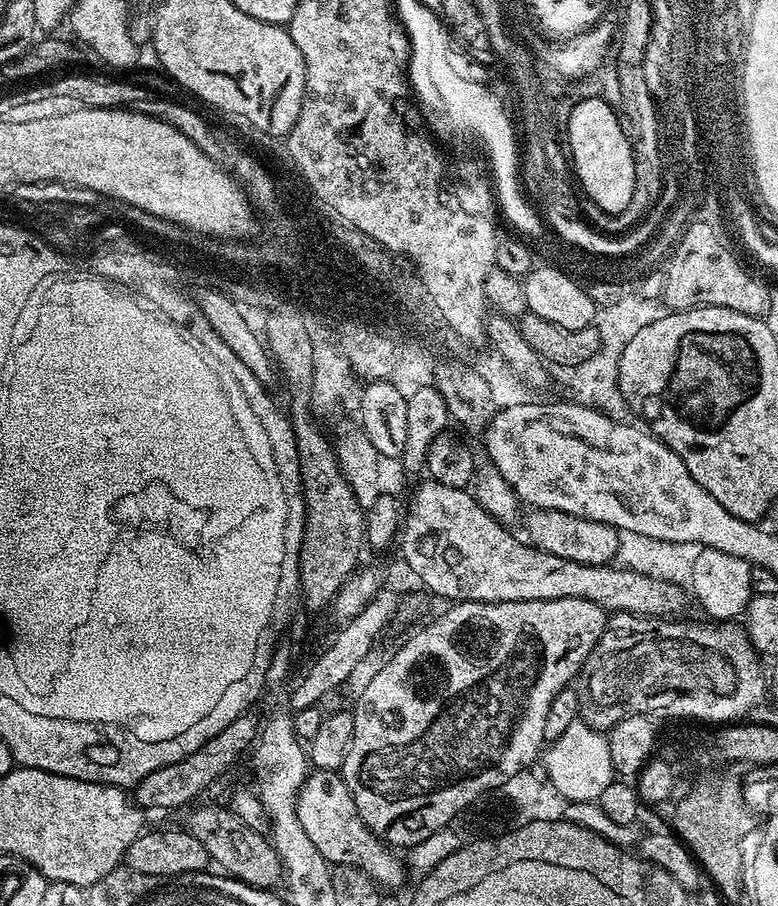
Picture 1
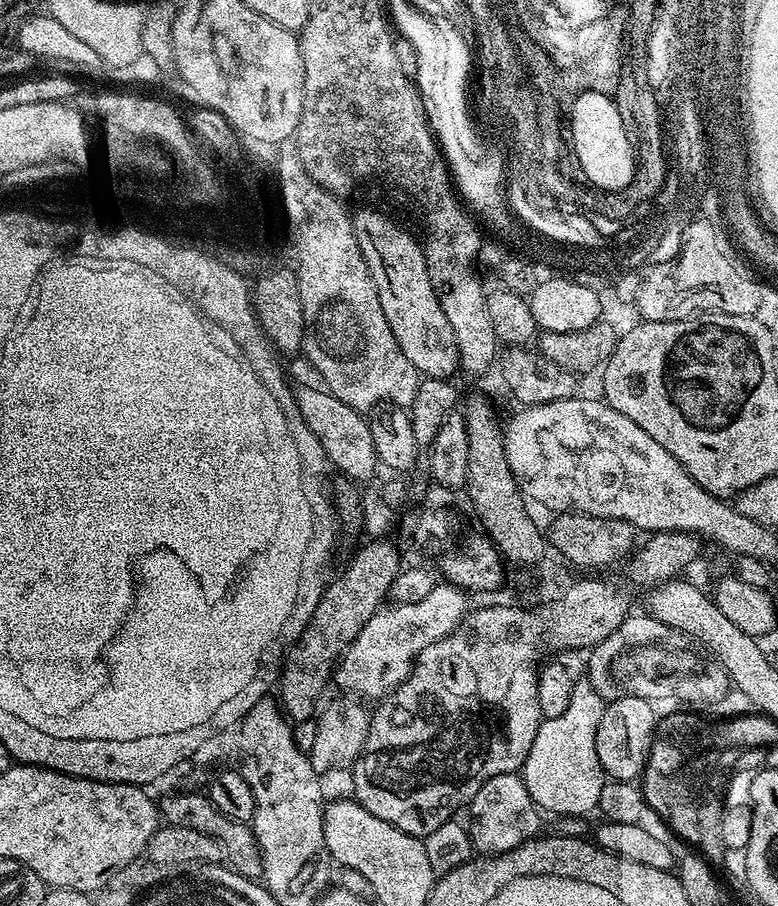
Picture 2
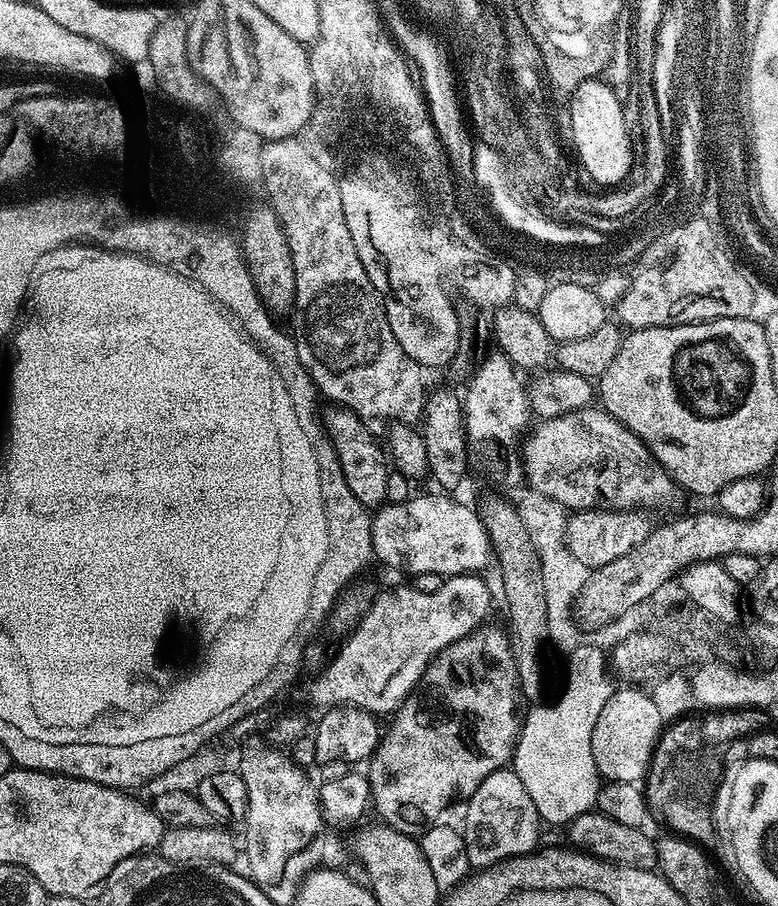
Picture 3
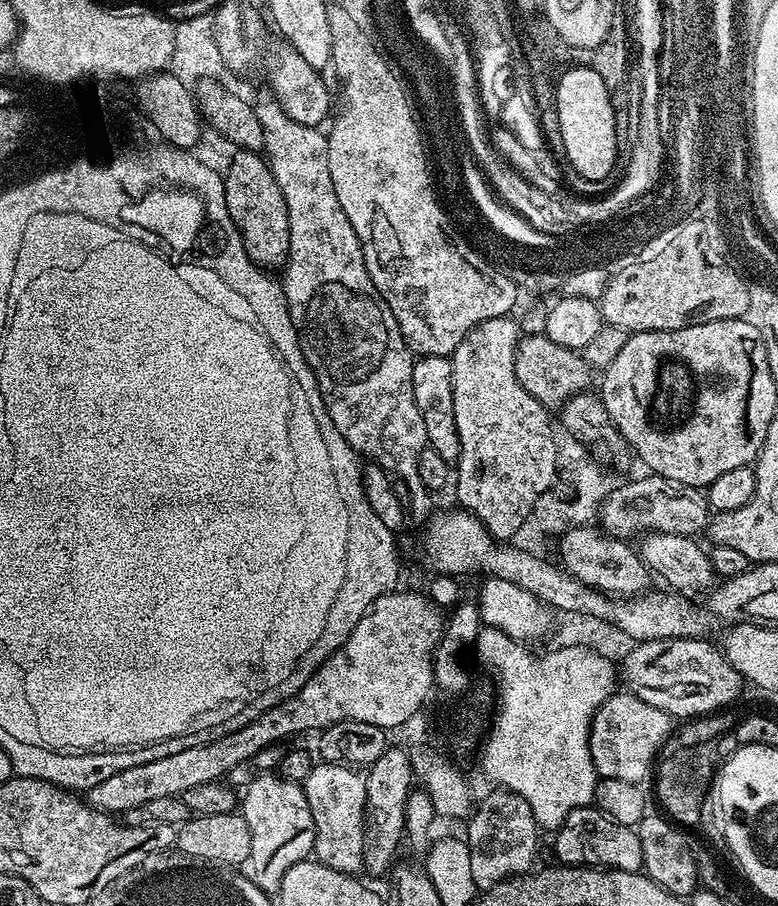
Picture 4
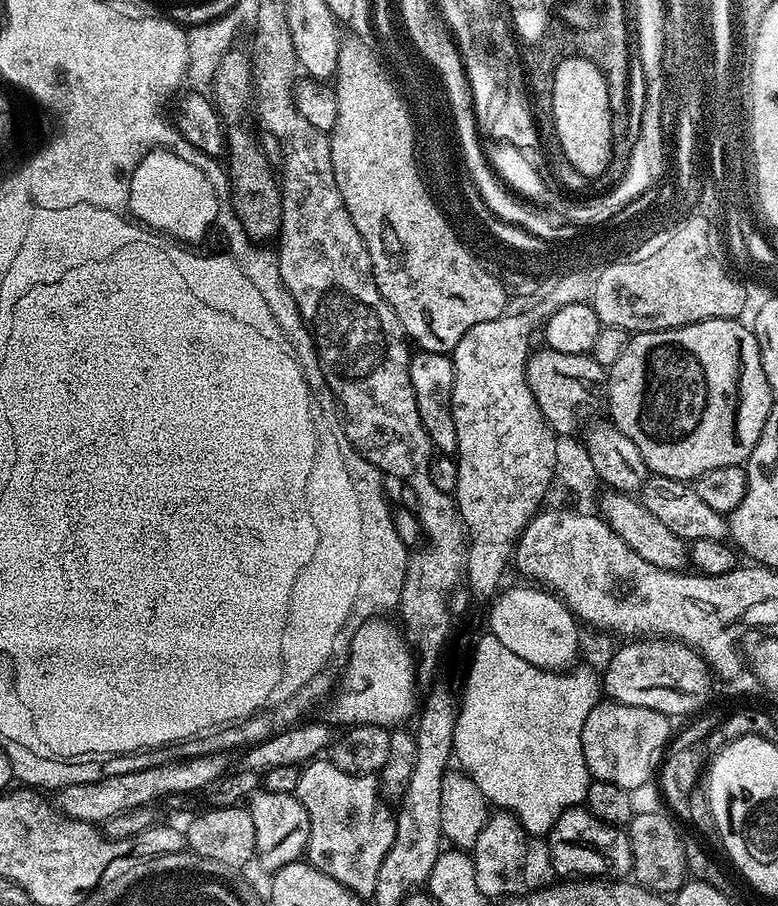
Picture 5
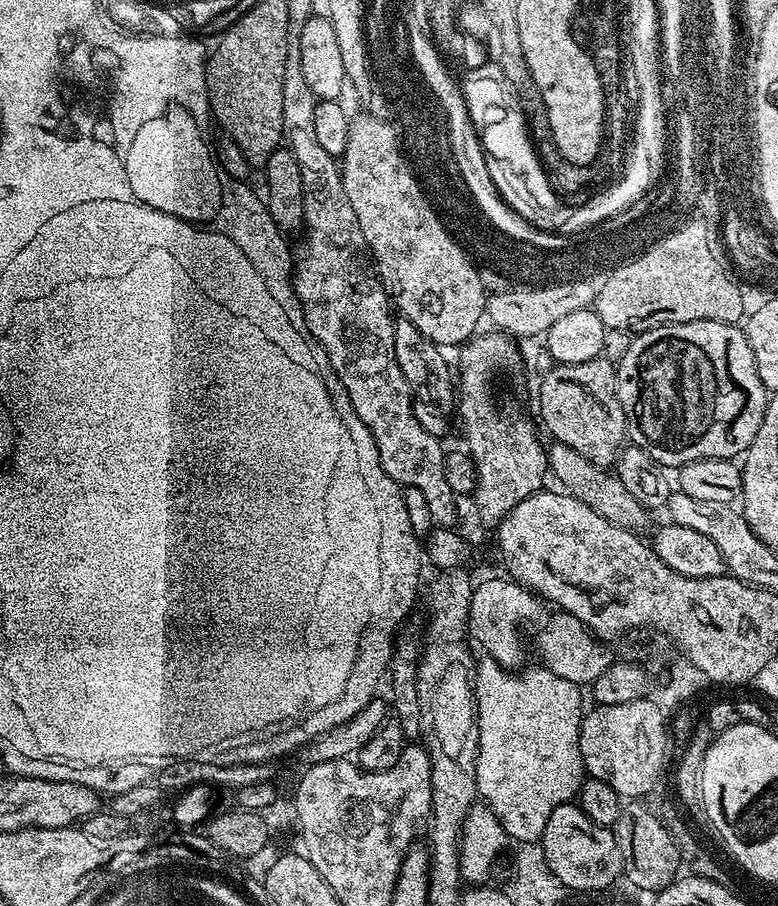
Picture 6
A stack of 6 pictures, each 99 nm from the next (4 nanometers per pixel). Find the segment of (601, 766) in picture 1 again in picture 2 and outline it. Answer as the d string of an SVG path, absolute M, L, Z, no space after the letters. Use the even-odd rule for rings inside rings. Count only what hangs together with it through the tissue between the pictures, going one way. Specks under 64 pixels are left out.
M587 678L580 680L574 686L573 697L570 698L570 706L566 707L558 718L549 720L541 719L538 734L534 734L534 744L530 746L530 754L526 758L522 769L522 779L530 798L538 809L545 813L553 812L553 817L587 817L587 812L595 813L600 803L602 786L606 783L604 771L600 769L598 754L596 753L596 735L598 734L598 722L602 718L606 702L594 690L594 686Z

